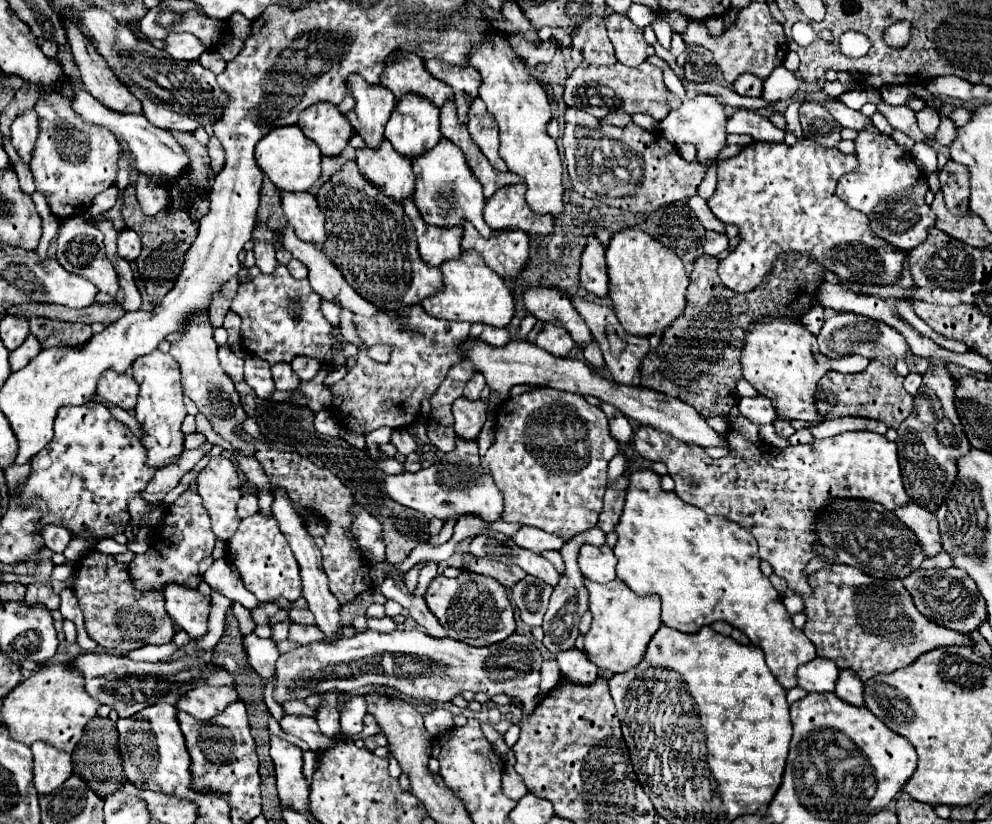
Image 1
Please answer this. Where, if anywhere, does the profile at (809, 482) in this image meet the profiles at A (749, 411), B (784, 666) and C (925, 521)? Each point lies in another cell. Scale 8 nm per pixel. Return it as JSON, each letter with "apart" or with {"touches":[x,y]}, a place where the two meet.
{"A":{"touches":[746,418]},"B":{"touches":[724,518]},"C":{"touches":[901,504]}}

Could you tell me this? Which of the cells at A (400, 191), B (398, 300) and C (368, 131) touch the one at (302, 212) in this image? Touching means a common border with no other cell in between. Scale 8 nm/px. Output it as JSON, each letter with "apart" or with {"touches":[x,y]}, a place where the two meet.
{"A":"apart","B":{"touches":[324,219]},"C":"apart"}

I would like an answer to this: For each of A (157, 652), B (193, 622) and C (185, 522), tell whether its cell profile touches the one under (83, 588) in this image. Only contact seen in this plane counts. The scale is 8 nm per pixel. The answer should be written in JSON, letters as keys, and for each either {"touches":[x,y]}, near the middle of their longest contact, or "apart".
{"A":{"touches":[146,645]},"B":{"touches":[167,611]},"C":{"touches":[135,584]}}

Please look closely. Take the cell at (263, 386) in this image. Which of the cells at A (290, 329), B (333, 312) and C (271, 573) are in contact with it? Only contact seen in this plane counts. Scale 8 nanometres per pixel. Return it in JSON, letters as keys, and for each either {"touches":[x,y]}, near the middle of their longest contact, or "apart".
{"A":{"touches":[259,357]},"B":"apart","C":"apart"}

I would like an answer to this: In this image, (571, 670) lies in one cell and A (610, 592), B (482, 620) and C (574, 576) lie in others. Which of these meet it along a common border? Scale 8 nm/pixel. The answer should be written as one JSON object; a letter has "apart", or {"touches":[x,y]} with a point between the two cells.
{"A":{"touches":[590,659]},"B":"apart","C":{"touches":[564,649]}}

